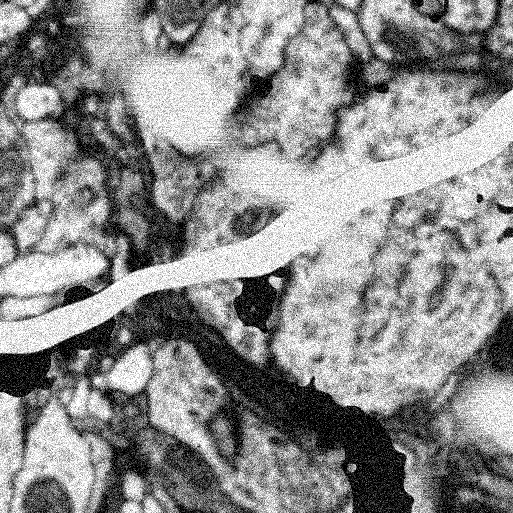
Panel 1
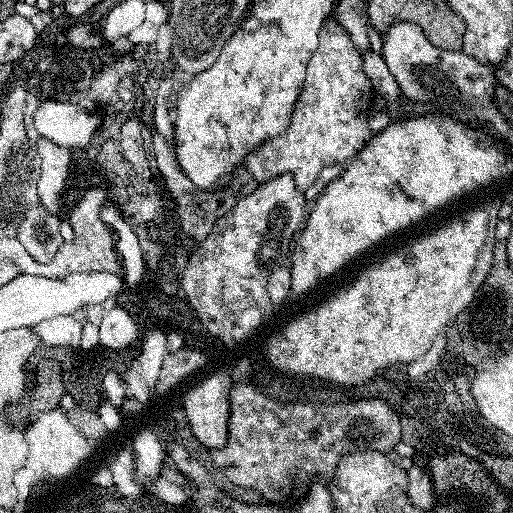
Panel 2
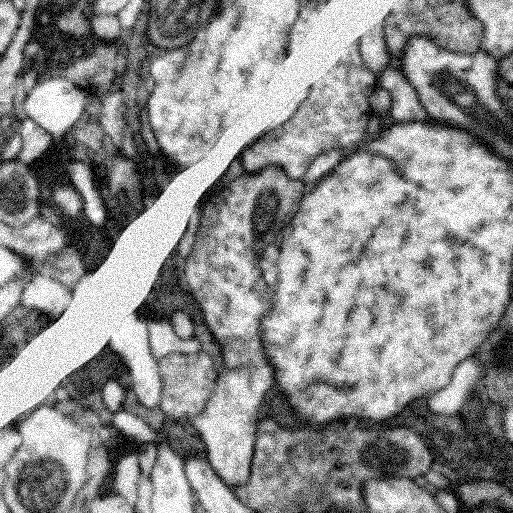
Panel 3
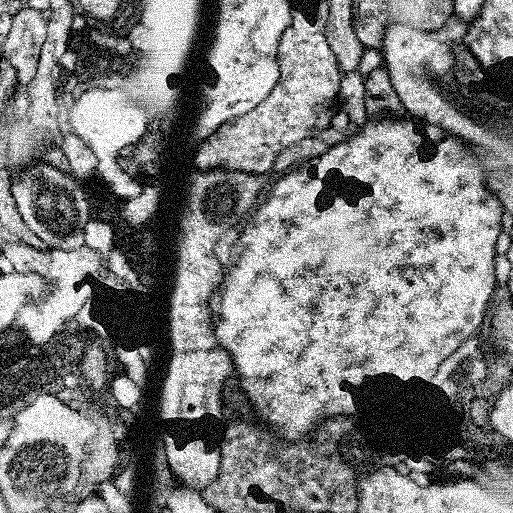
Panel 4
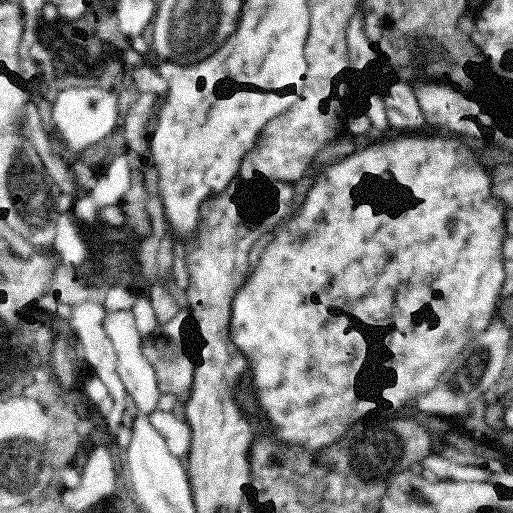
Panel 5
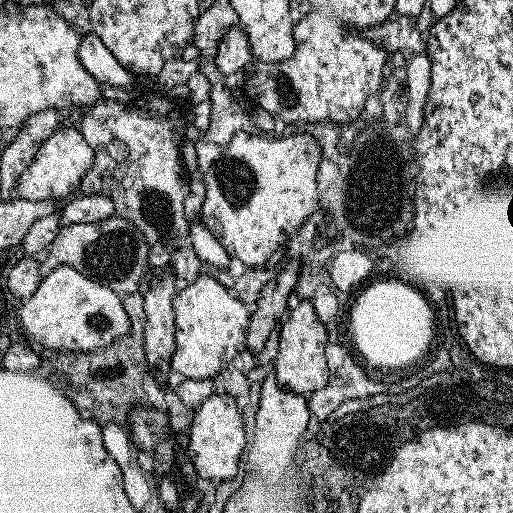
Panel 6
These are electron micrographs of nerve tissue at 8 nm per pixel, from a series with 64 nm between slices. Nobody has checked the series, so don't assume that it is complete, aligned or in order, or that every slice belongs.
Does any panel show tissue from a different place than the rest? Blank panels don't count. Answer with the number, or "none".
6

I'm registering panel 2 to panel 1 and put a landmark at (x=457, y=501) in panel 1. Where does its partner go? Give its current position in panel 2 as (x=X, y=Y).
(x=444, y=478)

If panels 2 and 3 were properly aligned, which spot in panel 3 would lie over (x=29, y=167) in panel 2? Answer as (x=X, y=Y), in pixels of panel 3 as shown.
(x=7, y=144)

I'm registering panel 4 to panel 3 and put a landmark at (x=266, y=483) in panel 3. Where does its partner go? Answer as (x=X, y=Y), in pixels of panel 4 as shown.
(x=235, y=476)

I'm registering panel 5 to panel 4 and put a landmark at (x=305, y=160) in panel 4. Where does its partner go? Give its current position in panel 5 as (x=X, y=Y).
(x=331, y=164)

